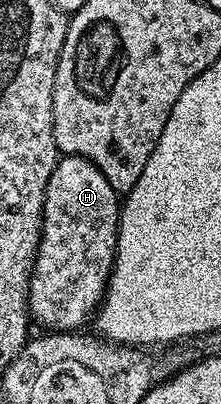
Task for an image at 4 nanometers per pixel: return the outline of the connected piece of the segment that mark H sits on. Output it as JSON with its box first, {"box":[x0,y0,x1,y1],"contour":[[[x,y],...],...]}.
{"box":[27,155,121,333],"contour":[[[63,155],[59,162],[56,163],[53,173],[49,177],[49,185],[45,185],[45,197],[43,198],[43,232],[39,235],[39,251],[35,255],[35,264],[31,270],[31,280],[29,281],[29,293],[27,294],[27,310],[30,318],[35,319],[41,326],[47,327],[51,333],[75,333],[92,322],[93,316],[96,314],[97,308],[103,302],[103,294],[107,292],[107,279],[111,275],[111,270],[115,264],[115,246],[117,245],[117,233],[119,232],[119,208],[121,206],[120,196],[113,189],[113,185],[109,185],[109,181],[105,181],[105,173],[101,173],[101,169],[97,169],[97,165],[93,165],[83,157],[76,155]]]}

